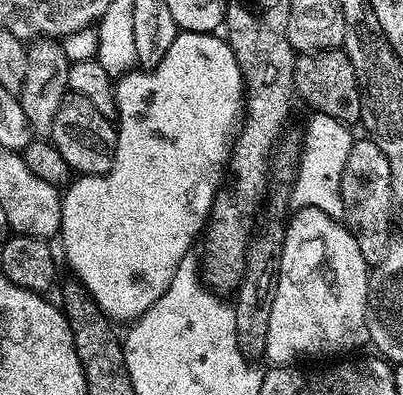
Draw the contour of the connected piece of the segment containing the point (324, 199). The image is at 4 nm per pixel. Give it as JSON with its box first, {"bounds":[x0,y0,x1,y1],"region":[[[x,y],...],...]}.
{"bounds":[289,112,352,219],"region":[[[312,112],[310,116],[307,130],[301,133],[301,152],[295,179],[289,186],[289,205],[292,210],[316,208],[331,218],[339,219],[343,216],[341,173],[345,171],[345,159],[349,159],[352,130],[337,119],[329,119],[329,115],[324,113]]]}

